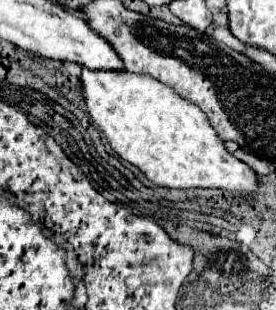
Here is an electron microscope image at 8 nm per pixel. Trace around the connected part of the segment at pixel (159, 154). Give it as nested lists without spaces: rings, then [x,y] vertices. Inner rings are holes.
[[[82,69],[82,89],[88,105],[88,113],[94,123],[106,135],[110,147],[116,155],[138,167],[154,185],[168,189],[222,189],[230,191],[236,197],[256,193],[256,173],[228,153],[224,141],[216,135],[212,125],[208,123],[202,109],[186,99],[182,99],[168,85],[148,77],[136,75],[128,71],[110,73],[110,71],[90,71]]]

